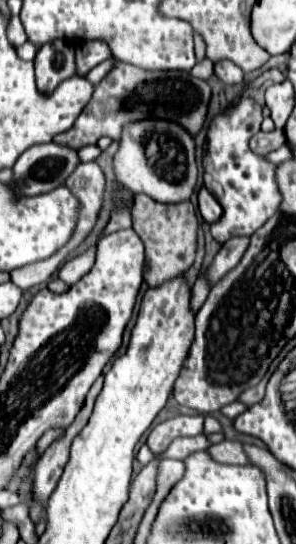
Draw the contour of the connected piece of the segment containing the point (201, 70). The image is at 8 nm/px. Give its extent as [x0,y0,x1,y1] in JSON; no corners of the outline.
[191,57,213,79]

